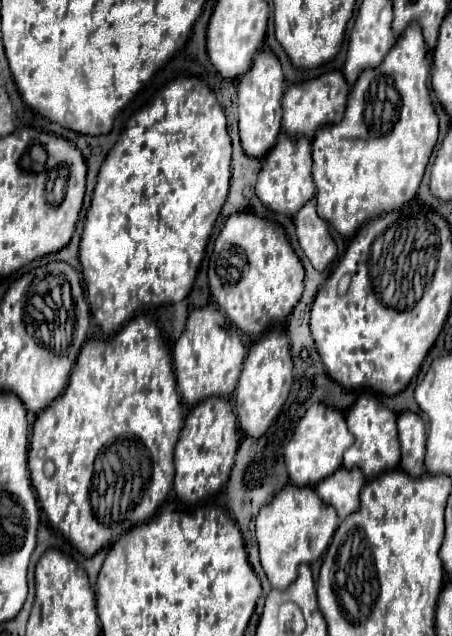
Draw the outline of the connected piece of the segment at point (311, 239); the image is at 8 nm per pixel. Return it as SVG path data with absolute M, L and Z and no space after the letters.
M315 200L305 204L301 212L295 216L295 228L297 228L297 238L299 246L313 264L315 270L323 272L327 266L335 262L337 256L337 246L333 238L329 236L329 226L323 218L317 216L315 212Z

